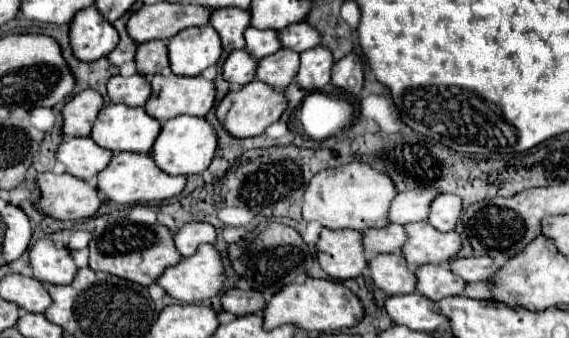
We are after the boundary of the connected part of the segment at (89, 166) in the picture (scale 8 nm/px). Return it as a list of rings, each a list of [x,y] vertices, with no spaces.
[[[86,136],[62,142],[56,158],[68,168],[68,174],[82,180],[90,180],[98,172],[102,172],[106,164],[110,164],[112,152],[108,148],[98,146],[90,136]]]

